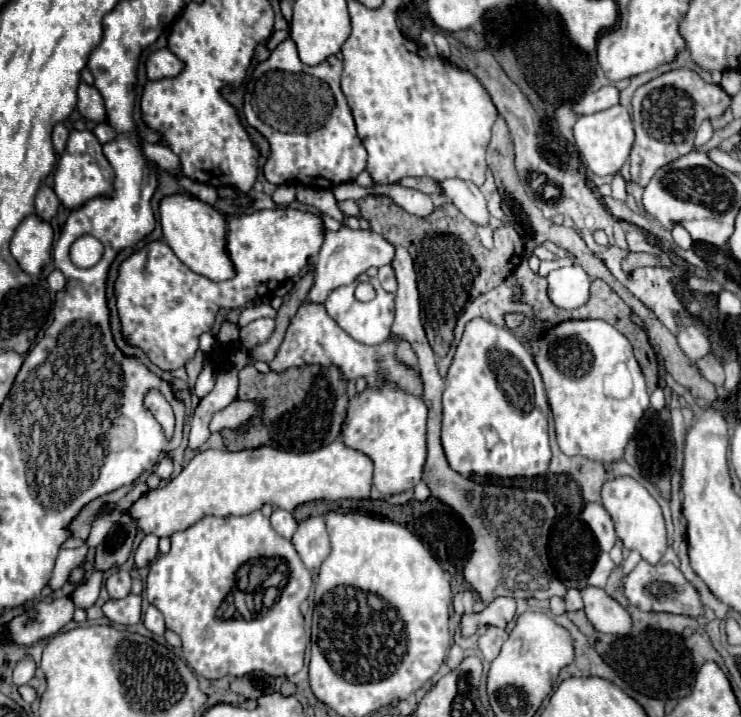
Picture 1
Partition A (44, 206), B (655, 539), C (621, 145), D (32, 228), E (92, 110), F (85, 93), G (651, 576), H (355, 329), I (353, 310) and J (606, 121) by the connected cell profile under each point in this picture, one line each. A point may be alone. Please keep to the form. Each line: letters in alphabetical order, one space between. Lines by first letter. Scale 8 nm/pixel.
A
B
C J
D
E F
G
H I

